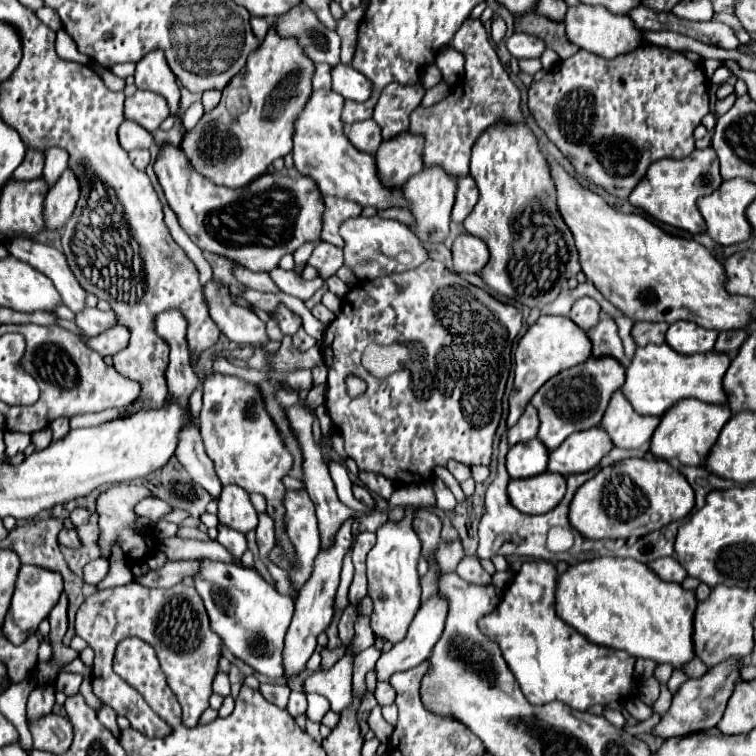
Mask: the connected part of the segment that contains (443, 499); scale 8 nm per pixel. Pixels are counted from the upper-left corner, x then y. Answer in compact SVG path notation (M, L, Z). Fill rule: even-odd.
M433 478L431 480L431 486L433 486L433 490L435 490L435 498L437 498L437 508L441 508L441 510L451 510L451 508L455 508L455 496L453 496L453 492L447 488L447 484L441 480L441 478Z

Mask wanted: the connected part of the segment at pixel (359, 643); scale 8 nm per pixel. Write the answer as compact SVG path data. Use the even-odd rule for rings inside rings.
M358 616L354 625L354 637L347 648L347 654L357 655L375 643L368 616Z

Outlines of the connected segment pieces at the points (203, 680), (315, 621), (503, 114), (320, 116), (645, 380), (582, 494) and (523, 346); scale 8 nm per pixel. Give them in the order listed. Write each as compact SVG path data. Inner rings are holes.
M131 582L131 584L119 586L119 588L97 590L79 606L77 618L75 618L75 630L77 630L77 636L81 636L95 650L95 668L93 668L93 692L95 692L95 696L101 702L105 702L107 706L111 706L119 716L125 716L135 730L143 732L147 738L155 738L155 736L167 736L171 732L171 726L167 722L163 722L149 708L149 704L143 700L143 696L133 686L127 686L127 682L121 676L117 676L111 668L111 658L114 658L117 642L127 638L127 636L139 636L141 640L149 642L155 648L157 658L161 662L161 668L167 676L167 684L171 686L171 690L175 692L181 708L183 708L183 726L187 726L187 728L197 726L199 716L209 706L211 682L213 682L213 676L217 672L217 662L221 656L221 640L217 638L217 634L211 632L209 618L207 618L207 612L203 608L203 600L195 592L195 588L185 586L185 584L177 584L173 588L161 590L161 588L141 586L139 582Z
M354 517L347 518L341 528L337 530L333 544L329 548L321 548L319 554L315 556L313 562L313 572L305 586L299 590L299 598L295 600L295 614L291 620L291 626L285 636L285 650L283 650L283 662L285 662L285 676L291 678L305 670L305 662L311 658L317 646L317 634L325 632L333 620L333 606L335 606L335 594L339 586L339 574L341 574L341 564L345 554L349 552L353 541L351 526Z
M471 18L465 20L465 22L461 24L461 28L455 32L455 36L453 36L453 40L451 40L451 46L453 46L455 50L463 52L463 56L465 56L465 76L463 76L461 84L455 86L453 92L451 92L445 100L433 104L433 106L429 106L429 108L417 106L417 108L413 110L413 114L411 114L411 128L409 128L409 130L415 132L415 134L423 134L423 136L425 136L425 152L423 152L423 162L425 162L425 166L433 166L433 164L445 166L445 170L449 170L453 176L463 178L463 176L469 172L471 148L473 148L475 140L479 138L479 134L481 134L485 128L489 128L493 122L497 122L497 120L521 122L521 120L523 120L523 114L521 114L521 110L519 110L519 102L521 102L521 100L519 100L519 90L517 90L517 86L511 82L511 78L507 76L505 68L501 66L501 60L499 60L495 48L491 46L491 42L489 42L489 34L485 32L485 28L483 28L483 24L481 24L479 20L471 20Z
M315 90L301 112L301 118L295 122L295 138L293 138L293 160L295 168L317 180L321 194L337 196L343 200L357 202L361 206L375 206L377 210L387 208L409 208L409 200L403 192L395 192L379 182L377 162L373 154L365 154L357 150L345 134L345 124L341 120L345 100L341 94L333 90Z
M649 344L645 348L637 348L629 366L625 368L625 384L621 386L623 396L639 414L661 416L667 408L671 408L677 400L697 398L711 404L725 404L727 396L723 392L721 380L725 370L729 368L729 356L717 352L691 354L681 356L671 350L667 344Z
M627 458L601 468L591 480L577 488L569 504L569 524L587 540L641 538L657 528L685 518L693 508L693 488L669 462L649 458Z
M539 316L539 320L521 336L517 350L515 350L515 382L513 382L513 390L509 396L509 416L507 416L507 426L513 426L519 416L521 410L525 410L525 406L529 404L531 396L539 390L539 386L543 386L553 374L559 374L565 368L571 368L575 364L581 364L589 358L589 338L583 330L577 330L577 326L573 326L573 322L565 316ZM533 372L535 378L529 382L527 374Z

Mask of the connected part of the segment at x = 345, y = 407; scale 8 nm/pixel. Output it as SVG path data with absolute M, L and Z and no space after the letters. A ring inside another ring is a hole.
M435 260L405 274L381 276L353 286L343 296L341 314L327 326L321 342L321 354L329 370L325 406L337 432L345 440L347 456L351 456L361 470L383 474L397 484L427 482L433 474L433 466L445 466L449 458L469 466L487 466L491 462L493 436L501 418L501 400L511 370L511 348L521 324L521 310L499 302L487 290L469 284ZM369 344L405 344L411 352L417 352L417 360L411 360L405 368L387 378L375 378L361 364L363 350ZM347 374L355 374L367 382L363 396L347 396Z

